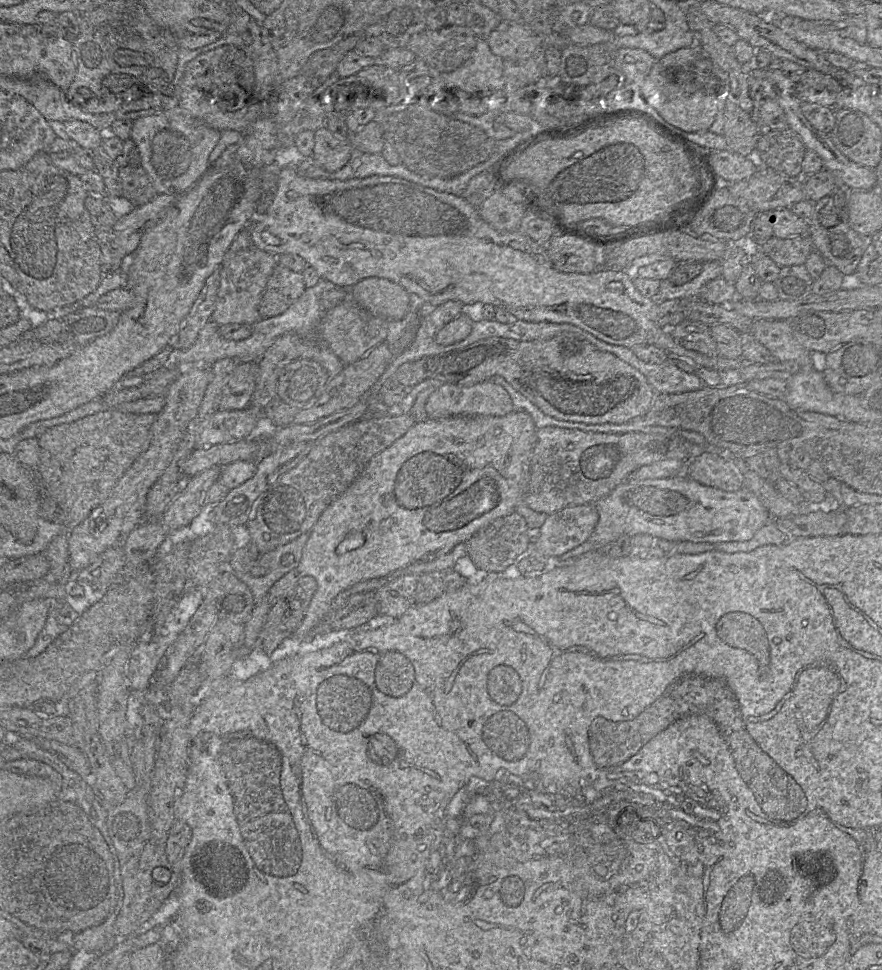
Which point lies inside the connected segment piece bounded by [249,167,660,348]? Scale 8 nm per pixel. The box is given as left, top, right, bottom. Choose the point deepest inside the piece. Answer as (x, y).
(434, 244)

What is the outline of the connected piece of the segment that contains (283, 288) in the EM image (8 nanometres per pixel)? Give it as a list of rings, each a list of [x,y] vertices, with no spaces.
[[[277,264],[269,277],[259,305],[260,318],[277,316],[287,310],[304,292],[300,272]]]

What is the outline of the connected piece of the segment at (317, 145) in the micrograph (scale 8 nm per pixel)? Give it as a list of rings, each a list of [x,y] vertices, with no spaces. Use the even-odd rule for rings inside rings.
[[[326,127],[314,132],[312,157],[326,171],[342,169],[351,157],[352,146],[349,141],[340,140]]]

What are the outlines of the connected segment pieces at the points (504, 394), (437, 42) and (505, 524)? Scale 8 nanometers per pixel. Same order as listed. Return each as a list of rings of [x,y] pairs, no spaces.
[[[491,381],[472,386],[443,384],[427,399],[425,411],[430,419],[451,416],[505,416],[514,410],[508,392]]]
[[[446,24],[440,29],[425,28],[414,34],[406,48],[437,72],[449,72],[469,59],[476,40],[466,25]]]
[[[513,512],[499,517],[481,528],[466,543],[466,555],[473,564],[488,573],[503,572],[509,565],[517,561],[528,552],[532,552],[531,546],[534,533],[531,531],[525,519]]]

